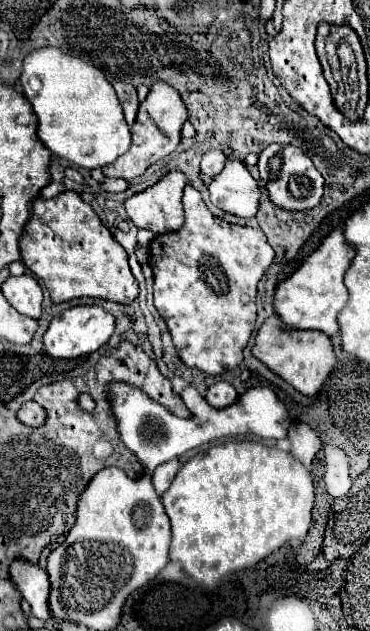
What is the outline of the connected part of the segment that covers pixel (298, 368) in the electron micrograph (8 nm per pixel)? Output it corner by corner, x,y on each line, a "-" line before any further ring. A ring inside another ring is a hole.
277,315
269,317
259,329
255,345
253,345
253,355
259,361
263,361
269,369
273,369
281,379
291,383
303,395
315,395
321,389
323,381
329,377
331,367
335,365
333,345
325,333
301,331
301,329
285,331

